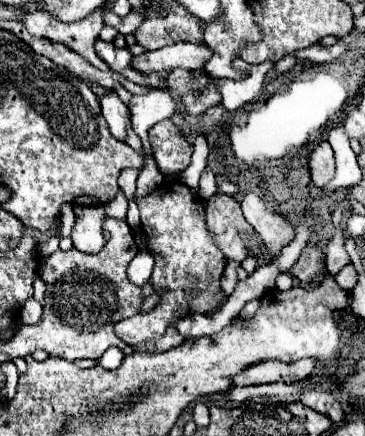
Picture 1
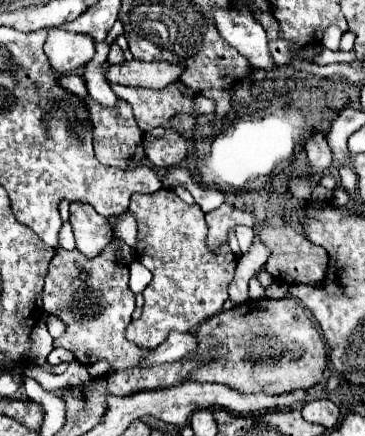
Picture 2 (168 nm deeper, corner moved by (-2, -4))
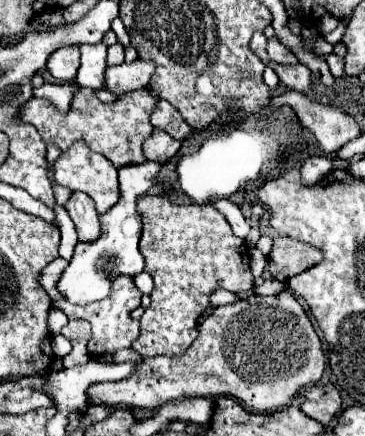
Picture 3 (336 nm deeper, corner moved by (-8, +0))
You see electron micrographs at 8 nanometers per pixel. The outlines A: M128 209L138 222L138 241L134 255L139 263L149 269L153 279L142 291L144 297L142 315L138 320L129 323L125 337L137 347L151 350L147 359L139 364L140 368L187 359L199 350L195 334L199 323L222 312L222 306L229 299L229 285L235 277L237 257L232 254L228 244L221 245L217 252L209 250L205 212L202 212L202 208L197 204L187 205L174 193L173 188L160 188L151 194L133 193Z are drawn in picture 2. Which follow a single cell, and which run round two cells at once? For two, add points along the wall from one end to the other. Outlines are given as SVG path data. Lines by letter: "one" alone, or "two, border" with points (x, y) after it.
A: two, border (194, 332), (191, 330), (173, 329), (162, 342), (151, 350)

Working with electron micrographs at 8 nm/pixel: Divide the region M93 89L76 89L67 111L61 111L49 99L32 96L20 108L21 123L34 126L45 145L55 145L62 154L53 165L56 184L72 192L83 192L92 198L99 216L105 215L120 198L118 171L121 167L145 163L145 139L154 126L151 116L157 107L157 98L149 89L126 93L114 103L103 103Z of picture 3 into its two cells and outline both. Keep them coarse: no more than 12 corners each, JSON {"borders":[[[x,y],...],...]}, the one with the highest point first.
{"borders":[[[76,89],[67,111],[32,96],[21,123],[62,153],[83,141],[114,167],[145,163],[157,98],[103,103]],[[83,141],[53,165],[56,184],[92,198],[99,216],[120,198],[117,167]]]}

